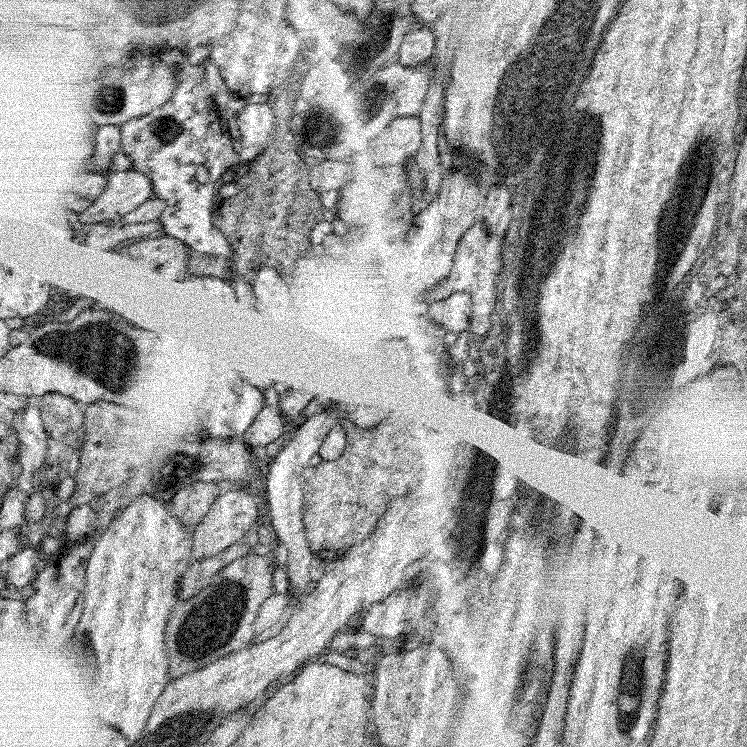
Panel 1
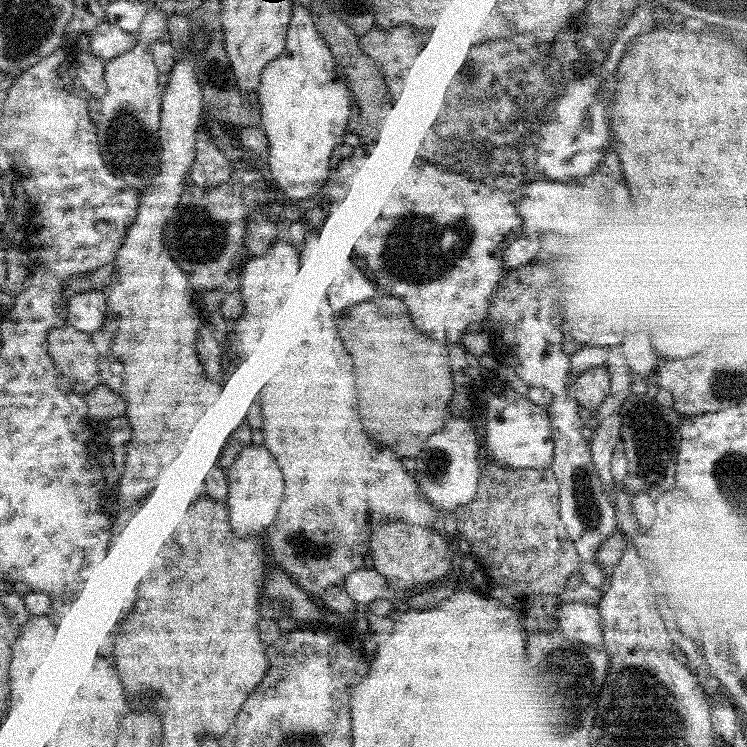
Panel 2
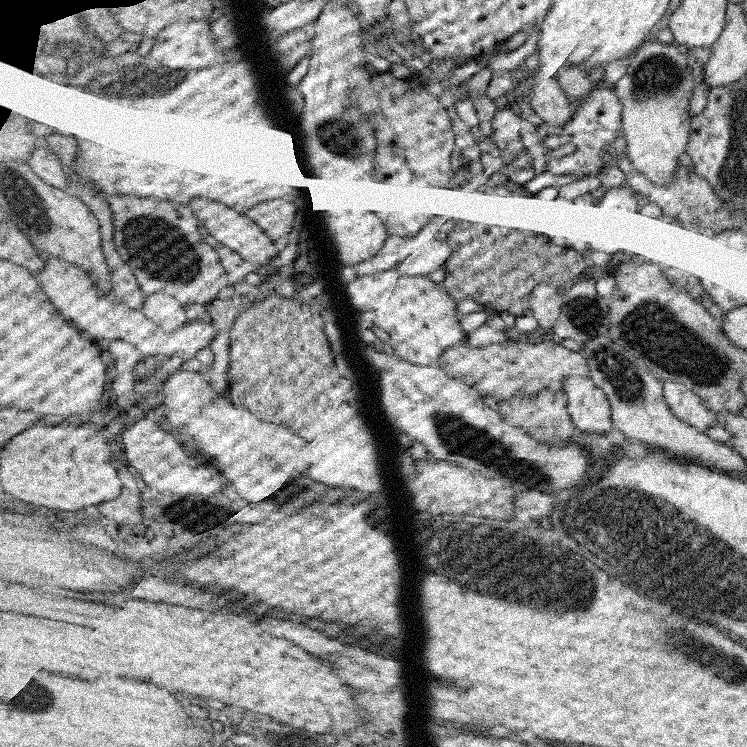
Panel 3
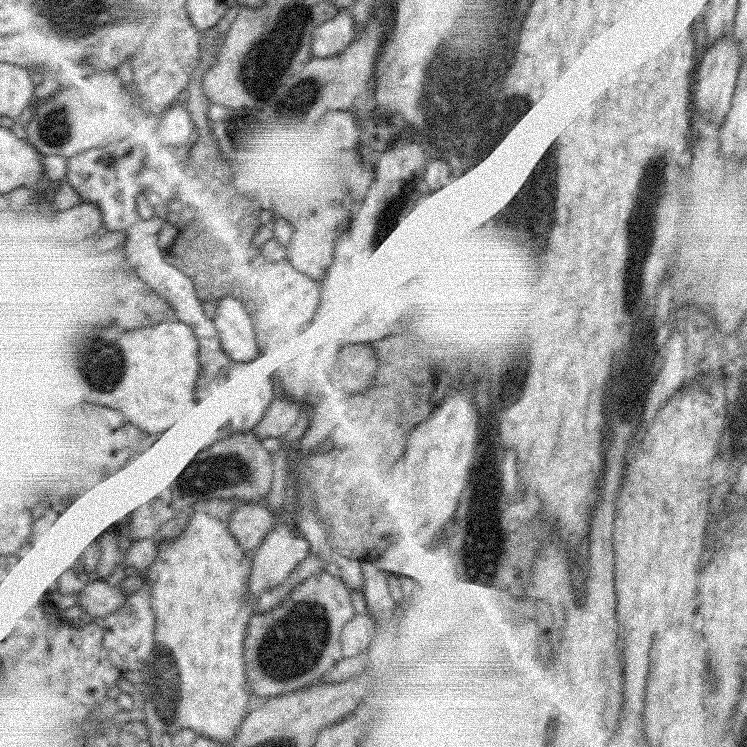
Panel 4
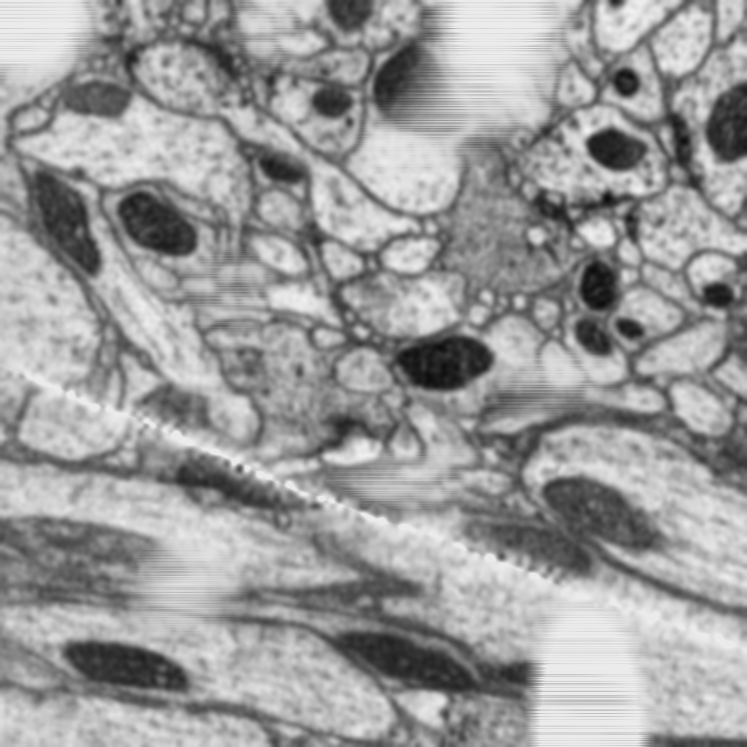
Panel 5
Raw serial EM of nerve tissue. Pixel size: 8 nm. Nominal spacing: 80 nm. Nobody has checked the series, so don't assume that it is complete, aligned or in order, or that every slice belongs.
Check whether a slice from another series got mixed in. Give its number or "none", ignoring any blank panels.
2

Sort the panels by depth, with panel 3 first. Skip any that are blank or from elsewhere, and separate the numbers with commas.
3, 4, 1, 5

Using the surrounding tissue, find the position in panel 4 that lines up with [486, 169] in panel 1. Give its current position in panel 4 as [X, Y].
[422, 155]

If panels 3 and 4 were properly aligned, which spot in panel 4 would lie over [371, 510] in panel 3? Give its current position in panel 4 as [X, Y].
[500, 413]

